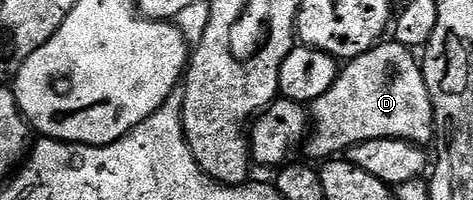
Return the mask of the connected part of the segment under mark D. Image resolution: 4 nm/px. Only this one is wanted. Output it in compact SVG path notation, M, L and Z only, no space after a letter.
M380 42L361 54L355 60L348 60L339 69L339 77L316 100L310 101L309 120L313 127L305 140L305 149L315 162L323 162L328 158L338 157L346 153L355 144L377 138L393 138L408 140L411 144L427 146L437 136L435 111L429 90L425 86L425 78L416 53L410 48L394 42Z

